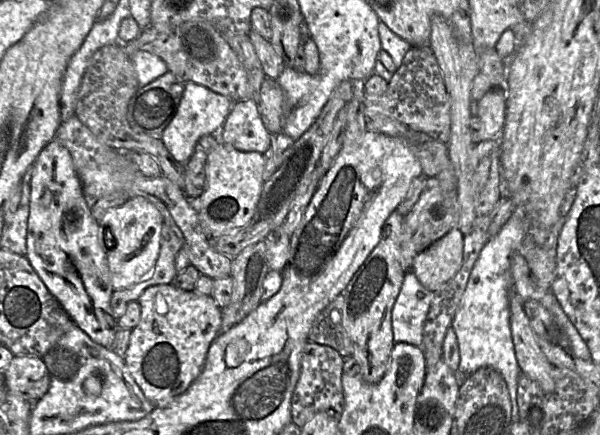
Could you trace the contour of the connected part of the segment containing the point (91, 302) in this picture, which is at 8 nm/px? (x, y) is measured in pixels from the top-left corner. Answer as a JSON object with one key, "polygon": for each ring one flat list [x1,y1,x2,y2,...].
{"polygon":[[52,139,39,153,32,166,25,257,74,324,95,343,113,349,115,334,119,328,110,306,113,288,106,259,108,238,103,236,103,242,102,249,99,225,85,202,72,158,64,146]]}

